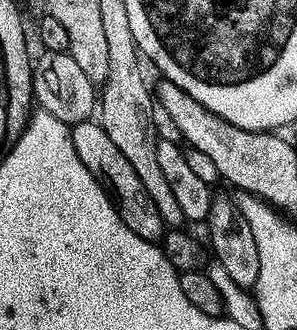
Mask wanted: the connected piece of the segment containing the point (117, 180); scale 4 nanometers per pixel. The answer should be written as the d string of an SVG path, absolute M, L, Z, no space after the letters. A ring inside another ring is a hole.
M99 122L74 123L71 124L71 129L74 153L78 153L78 161L82 161L82 165L86 165L86 169L90 169L92 176L100 182L108 200L122 217L126 229L130 229L130 233L138 233L138 237L142 237L147 243L155 244L163 236L166 225L155 208L154 201L150 201L150 193L146 193L138 173L134 173L134 168L130 166L130 161L126 161L114 141L110 141L106 129L102 129Z

